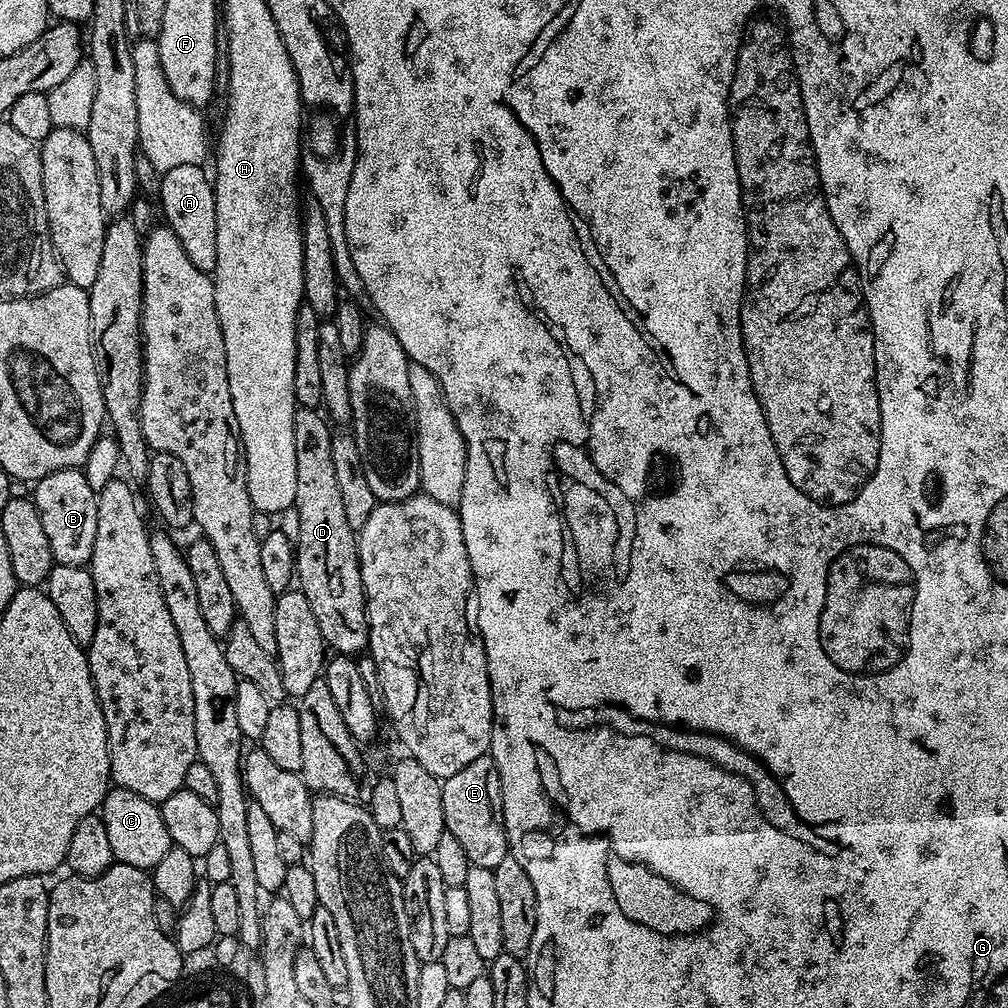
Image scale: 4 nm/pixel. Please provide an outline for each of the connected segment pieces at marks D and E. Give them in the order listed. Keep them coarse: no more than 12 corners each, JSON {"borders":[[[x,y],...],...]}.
{"borders":[[[297,407],[299,591],[336,654],[368,646],[333,431]],[[491,754],[443,781],[446,831],[471,867],[509,856]]]}

